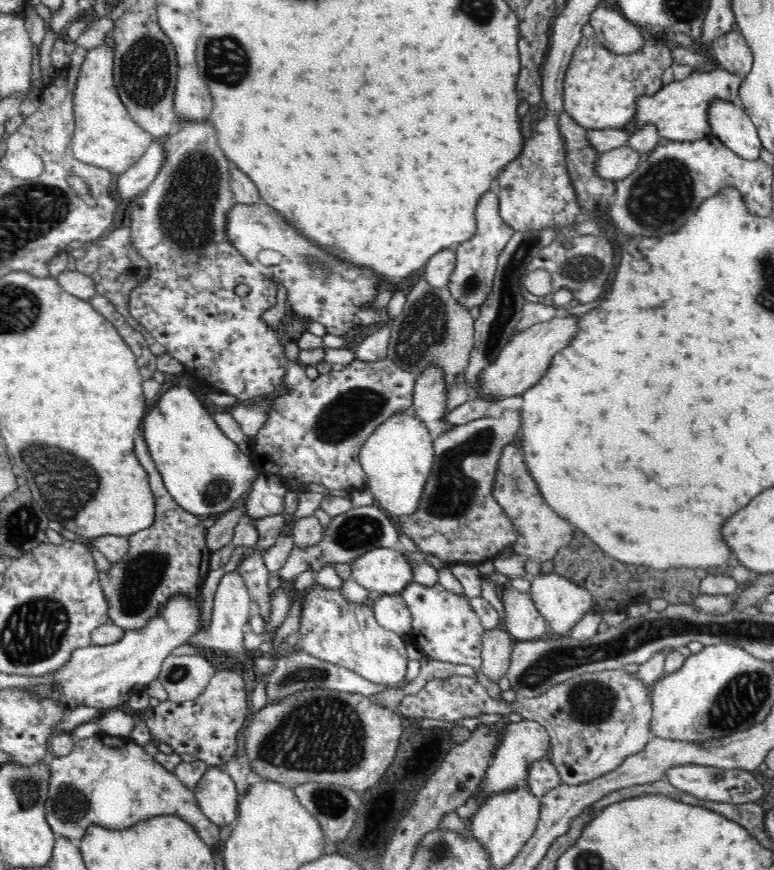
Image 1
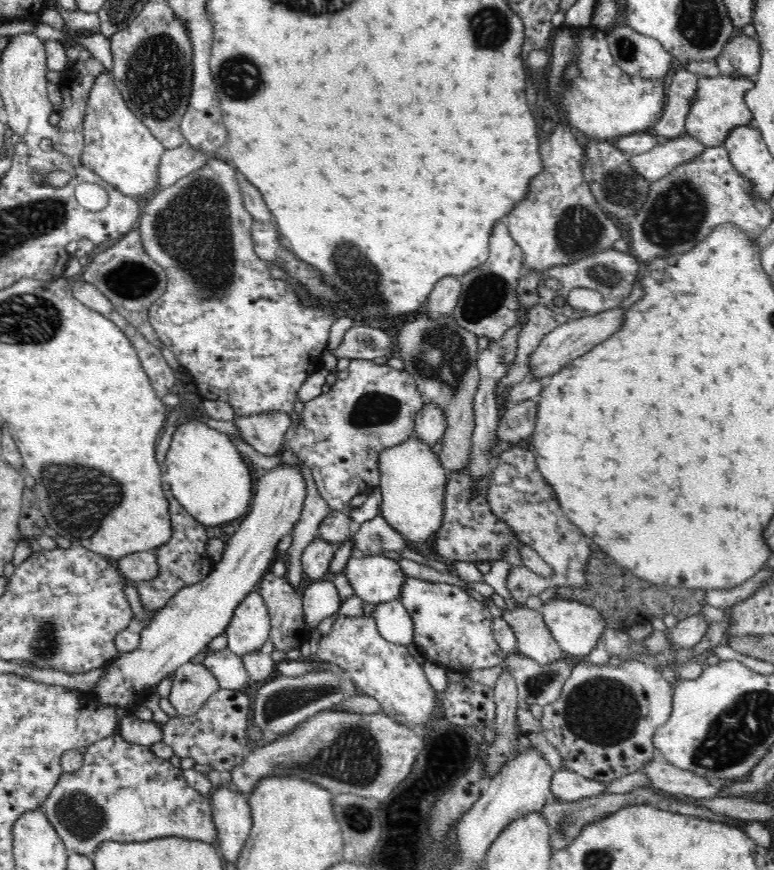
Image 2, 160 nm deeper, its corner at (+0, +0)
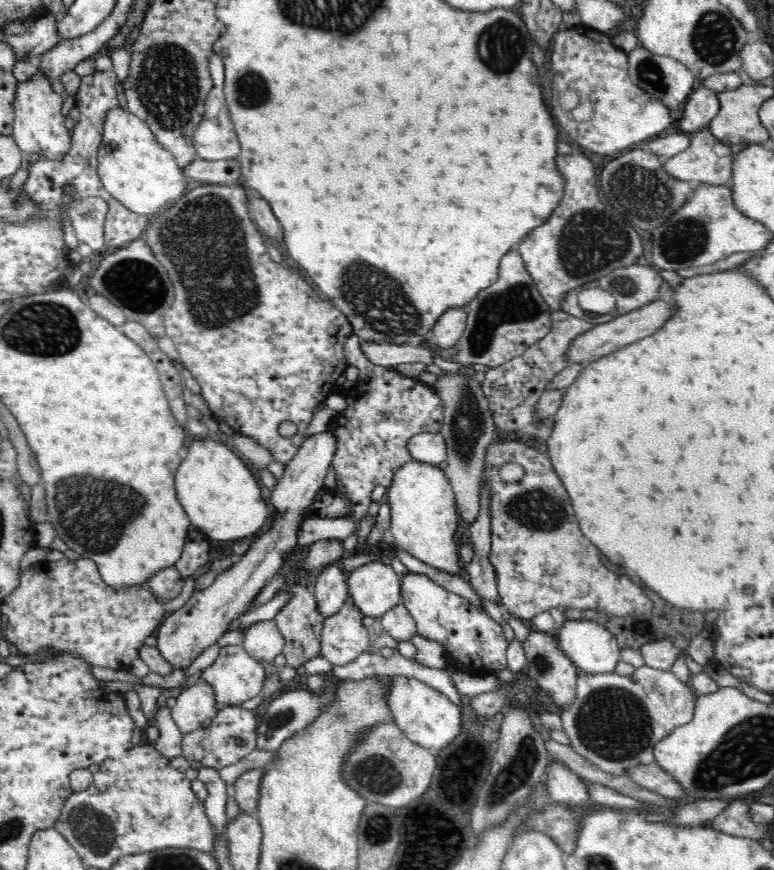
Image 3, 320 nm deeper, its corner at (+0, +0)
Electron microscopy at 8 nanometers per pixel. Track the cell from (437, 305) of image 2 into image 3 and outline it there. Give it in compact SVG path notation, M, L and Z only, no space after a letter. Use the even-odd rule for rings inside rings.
M448 308L440 316L440 320L438 320L438 324L432 332L435 344L440 348L454 348L454 346L457 346L460 336L462 336L464 328L466 328L465 309Z

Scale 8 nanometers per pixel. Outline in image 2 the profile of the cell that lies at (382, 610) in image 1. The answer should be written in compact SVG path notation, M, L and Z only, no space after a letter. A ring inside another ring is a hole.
M400 599L378 604L378 606L375 606L372 616L376 621L379 633L390 643L396 643L406 648L413 645L413 620Z

